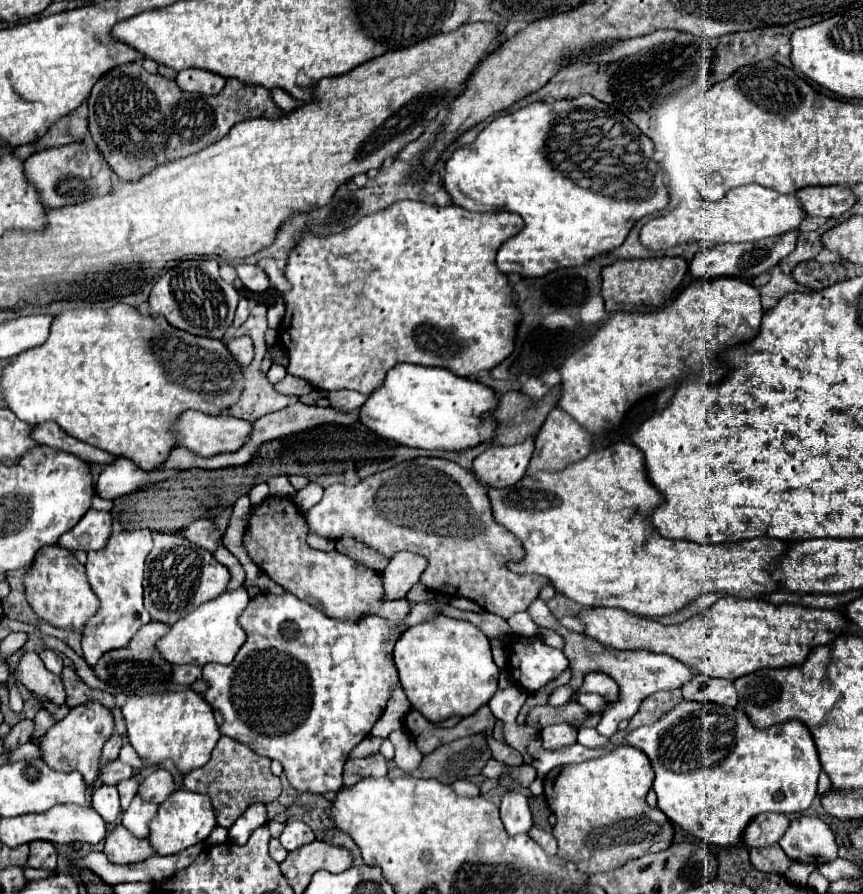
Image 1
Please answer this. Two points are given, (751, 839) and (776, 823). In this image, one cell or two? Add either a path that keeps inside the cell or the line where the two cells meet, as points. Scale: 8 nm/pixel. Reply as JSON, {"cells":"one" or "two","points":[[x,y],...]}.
{"cells":"one","points":[[751,840],[760,842],[764,833]]}

